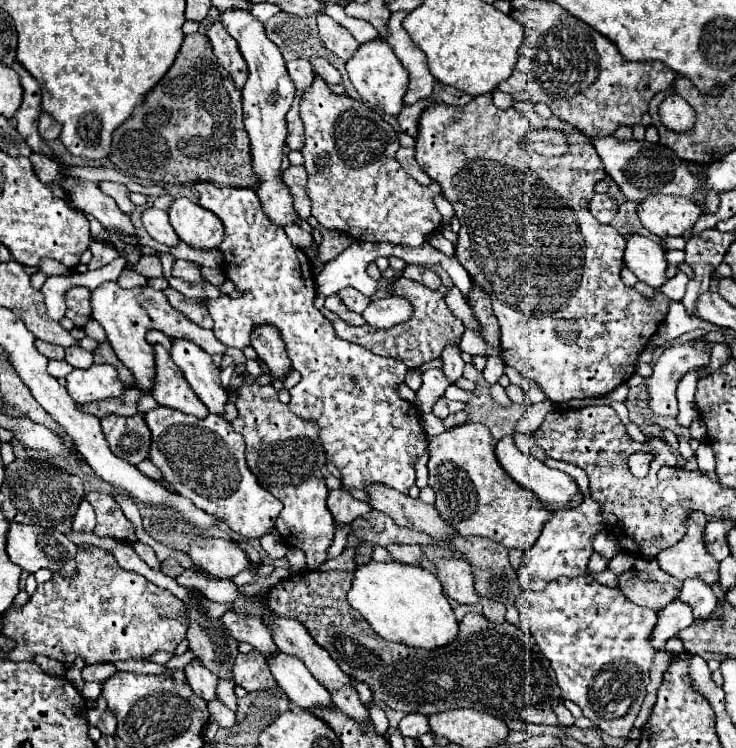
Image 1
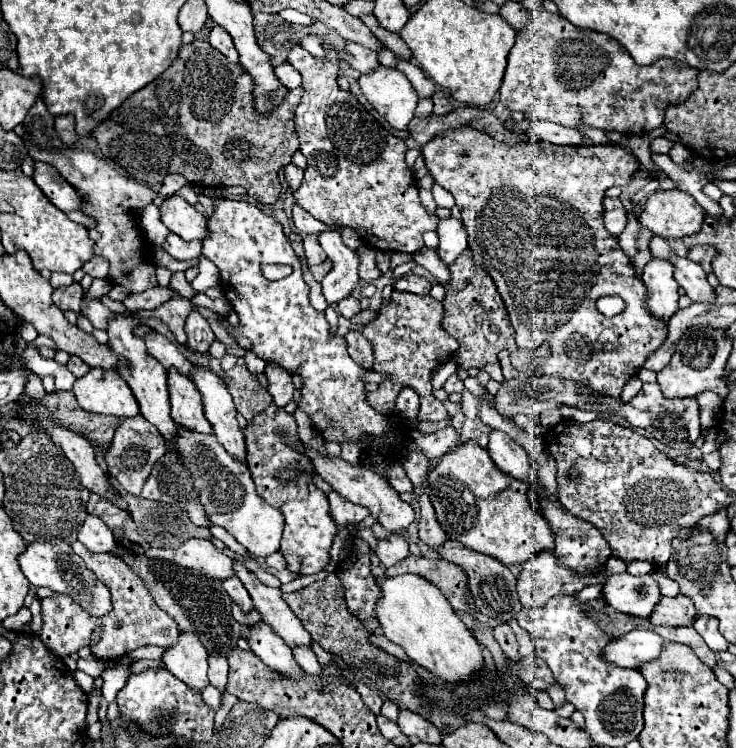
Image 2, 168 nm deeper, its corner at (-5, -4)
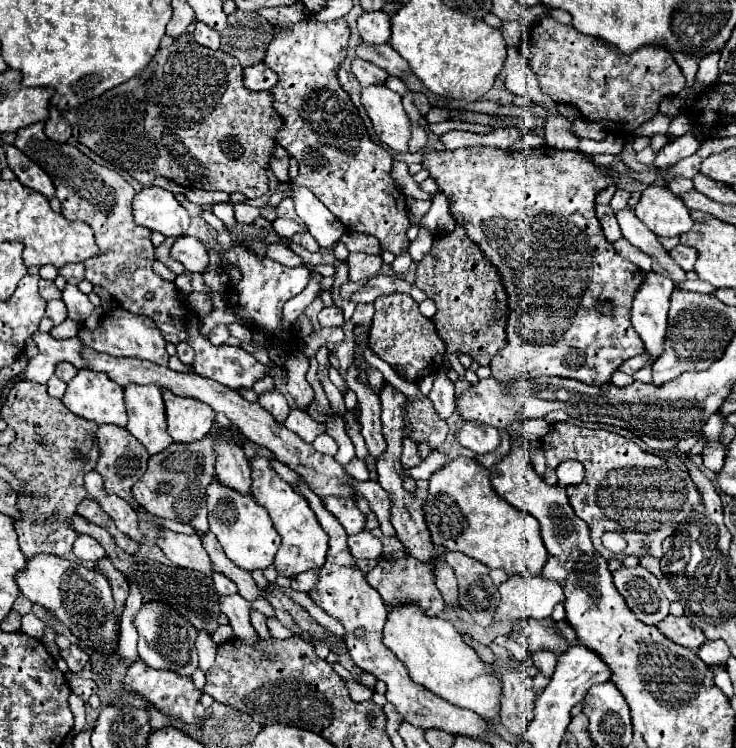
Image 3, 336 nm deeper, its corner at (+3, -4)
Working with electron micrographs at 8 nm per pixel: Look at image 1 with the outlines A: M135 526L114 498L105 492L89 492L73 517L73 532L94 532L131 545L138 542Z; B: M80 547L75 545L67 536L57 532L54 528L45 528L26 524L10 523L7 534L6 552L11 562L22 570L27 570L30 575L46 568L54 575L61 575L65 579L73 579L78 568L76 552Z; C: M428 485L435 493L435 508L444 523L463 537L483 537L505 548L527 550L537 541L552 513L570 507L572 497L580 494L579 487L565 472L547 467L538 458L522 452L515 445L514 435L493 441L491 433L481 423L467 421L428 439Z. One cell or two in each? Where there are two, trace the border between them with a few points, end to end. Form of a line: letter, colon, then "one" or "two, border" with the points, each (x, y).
A: two, border (85, 499), (92, 505), (95, 515), (94, 531)
B: one
C: two, border (494, 441), (494, 456), (500, 467), (509, 476), (523, 486), (526, 486), (552, 512)

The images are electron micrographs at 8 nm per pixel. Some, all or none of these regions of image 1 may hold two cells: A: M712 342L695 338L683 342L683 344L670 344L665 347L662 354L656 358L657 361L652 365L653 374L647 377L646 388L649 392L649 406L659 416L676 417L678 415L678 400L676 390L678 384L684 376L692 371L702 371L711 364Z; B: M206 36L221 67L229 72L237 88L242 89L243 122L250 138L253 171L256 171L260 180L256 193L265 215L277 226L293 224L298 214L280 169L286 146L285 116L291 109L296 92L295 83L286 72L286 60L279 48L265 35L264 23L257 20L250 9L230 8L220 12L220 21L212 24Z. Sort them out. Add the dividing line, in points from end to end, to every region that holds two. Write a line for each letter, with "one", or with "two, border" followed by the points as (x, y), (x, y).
A: one
B: two, border (220, 21), (236, 42), (245, 62), (247, 74), (241, 88)

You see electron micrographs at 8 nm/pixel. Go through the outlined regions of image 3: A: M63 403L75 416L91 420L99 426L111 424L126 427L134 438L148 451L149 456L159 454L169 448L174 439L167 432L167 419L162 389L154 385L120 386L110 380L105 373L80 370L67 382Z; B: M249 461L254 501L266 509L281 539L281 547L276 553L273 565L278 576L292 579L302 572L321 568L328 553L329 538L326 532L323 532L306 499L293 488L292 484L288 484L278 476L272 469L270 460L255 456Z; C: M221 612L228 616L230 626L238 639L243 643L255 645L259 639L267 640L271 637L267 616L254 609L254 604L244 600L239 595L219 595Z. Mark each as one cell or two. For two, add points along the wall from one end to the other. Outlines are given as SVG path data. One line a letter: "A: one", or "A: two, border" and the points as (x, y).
A: two, border (125, 387), (123, 390), (123, 400), (127, 413), (125, 426)
B: one
C: two, border (253, 609), (248, 612), (249, 621), (259, 638)

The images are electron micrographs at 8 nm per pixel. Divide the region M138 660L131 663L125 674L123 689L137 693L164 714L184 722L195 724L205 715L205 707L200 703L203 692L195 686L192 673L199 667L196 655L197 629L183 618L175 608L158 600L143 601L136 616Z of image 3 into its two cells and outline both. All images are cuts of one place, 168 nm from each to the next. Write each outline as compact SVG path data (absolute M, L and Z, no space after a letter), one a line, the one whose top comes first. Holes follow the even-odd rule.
M158 600L143 601L136 616L133 616L136 627L137 655L139 660L157 670L171 670L181 676L192 677L192 673L199 667L199 658L196 655L197 629L183 618L175 608Z
M135 660L125 674L123 689L137 693L164 714L178 718L184 722L195 724L205 715L205 707L200 703L203 692L195 686L192 677L181 676L171 670L157 670L142 660Z

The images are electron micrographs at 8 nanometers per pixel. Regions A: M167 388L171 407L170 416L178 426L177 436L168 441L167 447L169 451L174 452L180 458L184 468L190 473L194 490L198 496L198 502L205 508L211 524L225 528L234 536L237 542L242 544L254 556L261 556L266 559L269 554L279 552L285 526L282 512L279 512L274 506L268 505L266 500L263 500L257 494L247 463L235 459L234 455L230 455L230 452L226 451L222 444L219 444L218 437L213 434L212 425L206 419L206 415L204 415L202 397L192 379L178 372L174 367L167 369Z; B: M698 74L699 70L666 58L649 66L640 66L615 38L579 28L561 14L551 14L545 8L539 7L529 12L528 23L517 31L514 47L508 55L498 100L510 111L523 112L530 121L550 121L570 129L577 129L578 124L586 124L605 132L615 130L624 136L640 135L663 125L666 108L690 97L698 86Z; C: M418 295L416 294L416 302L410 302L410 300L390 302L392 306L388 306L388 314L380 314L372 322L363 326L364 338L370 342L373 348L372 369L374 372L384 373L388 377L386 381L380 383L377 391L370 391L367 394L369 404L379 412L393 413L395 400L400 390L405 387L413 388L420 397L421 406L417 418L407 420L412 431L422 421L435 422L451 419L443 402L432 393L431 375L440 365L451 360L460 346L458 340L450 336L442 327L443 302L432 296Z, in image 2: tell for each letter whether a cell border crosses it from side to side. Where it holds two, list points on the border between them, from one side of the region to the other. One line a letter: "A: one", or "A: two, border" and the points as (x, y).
A: two, border (178, 426), (187, 427), (194, 431), (212, 433)
B: one
C: one

